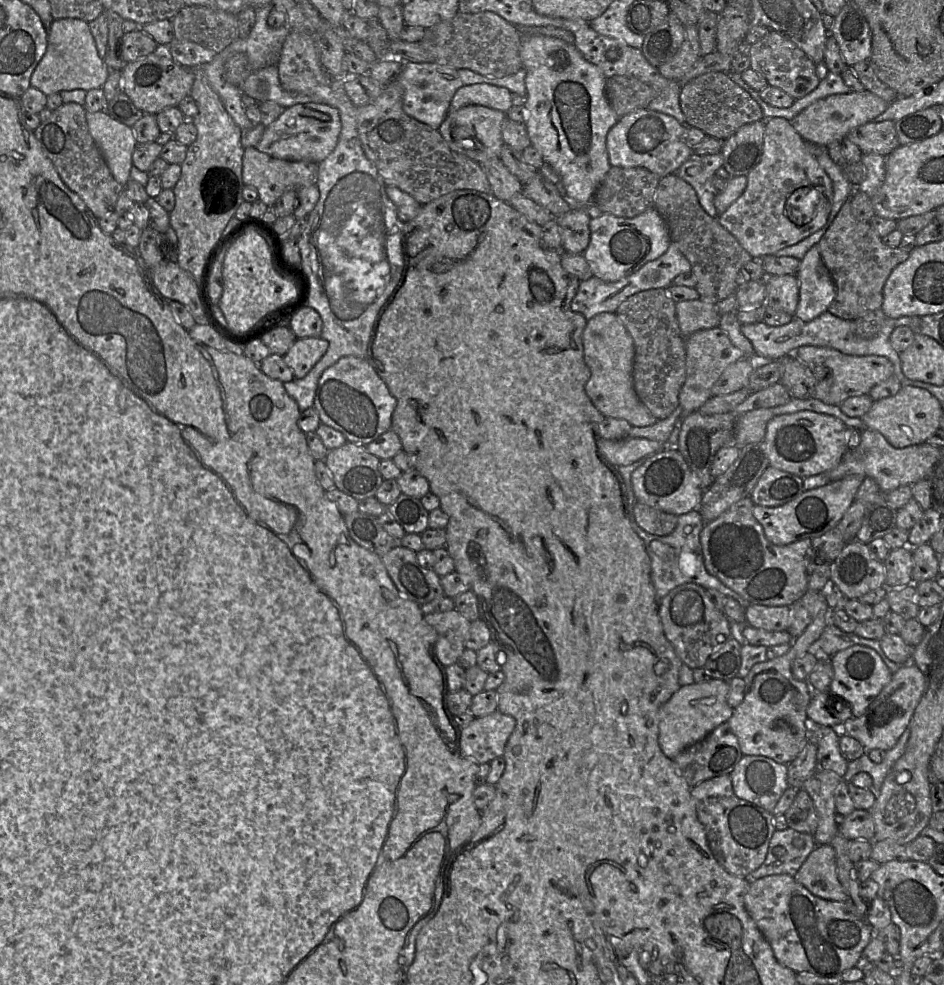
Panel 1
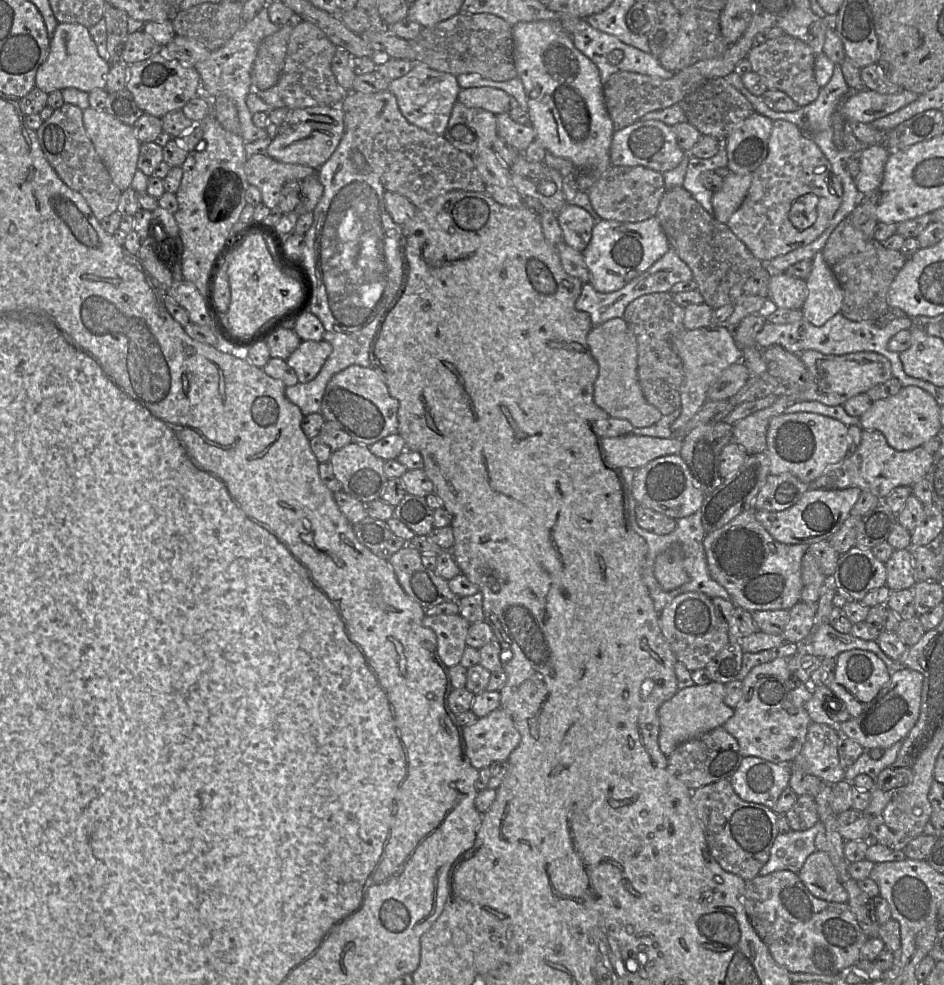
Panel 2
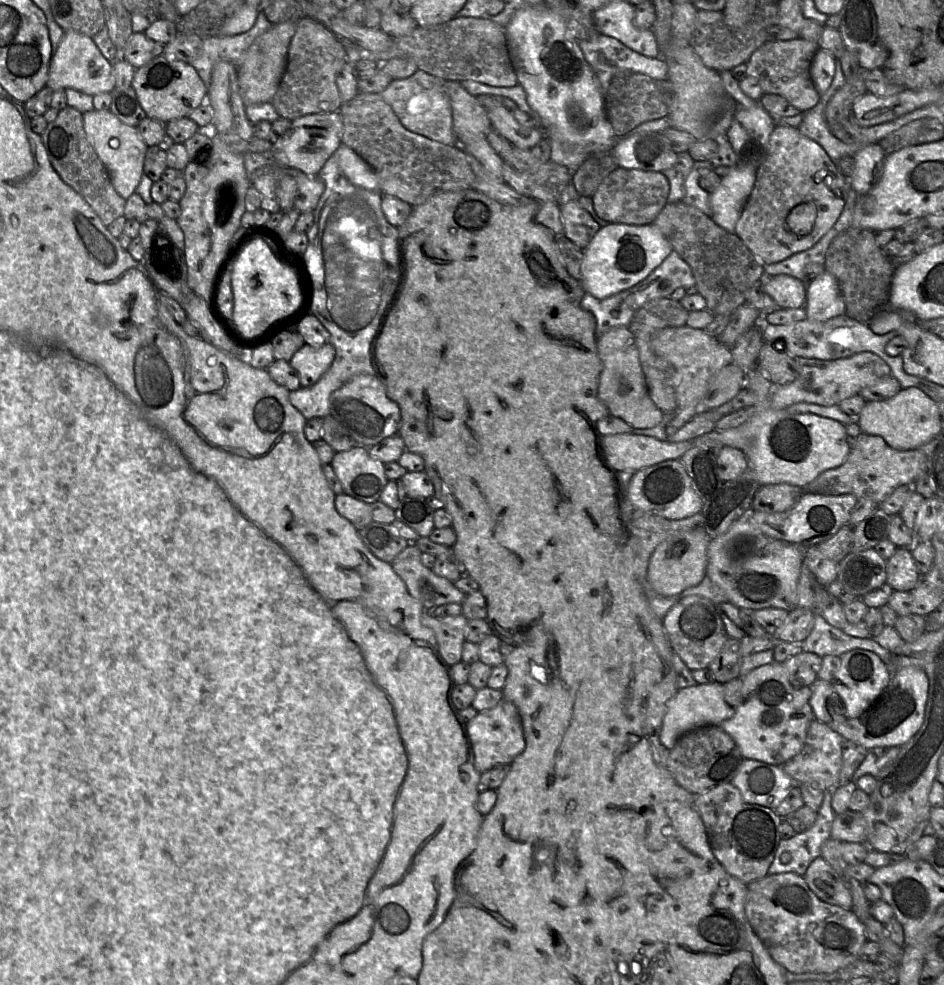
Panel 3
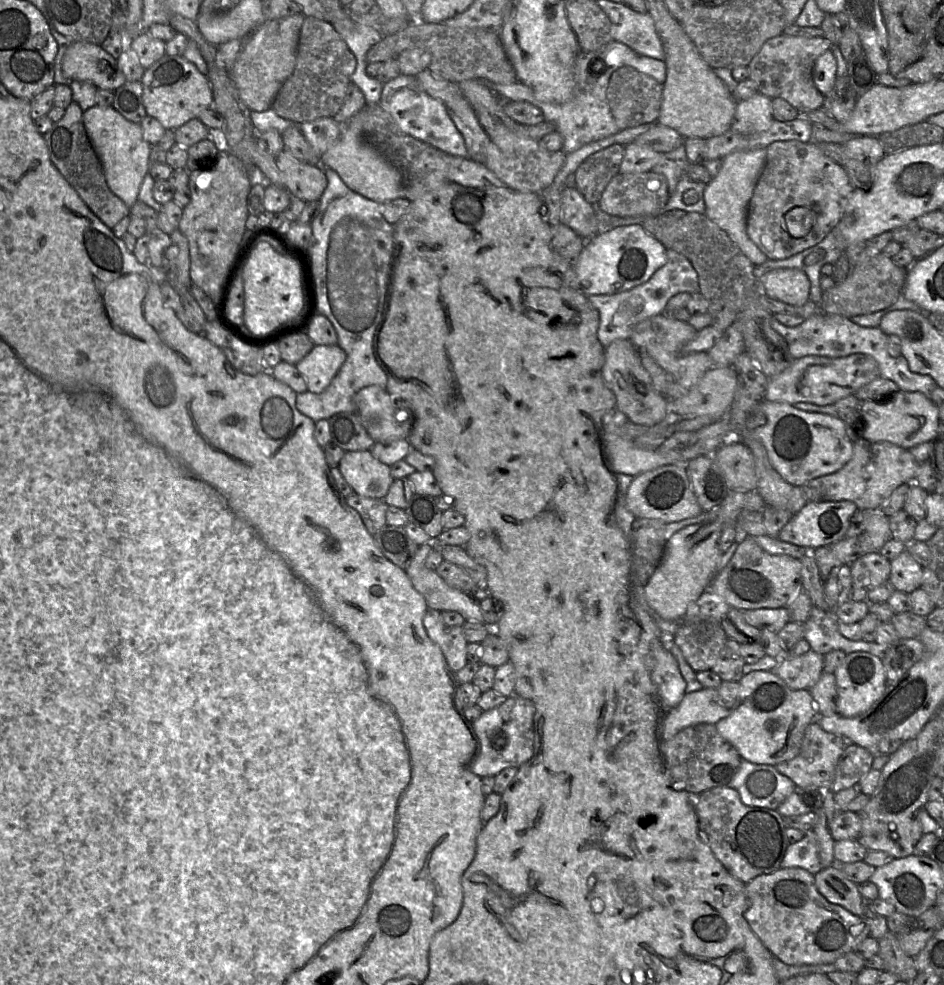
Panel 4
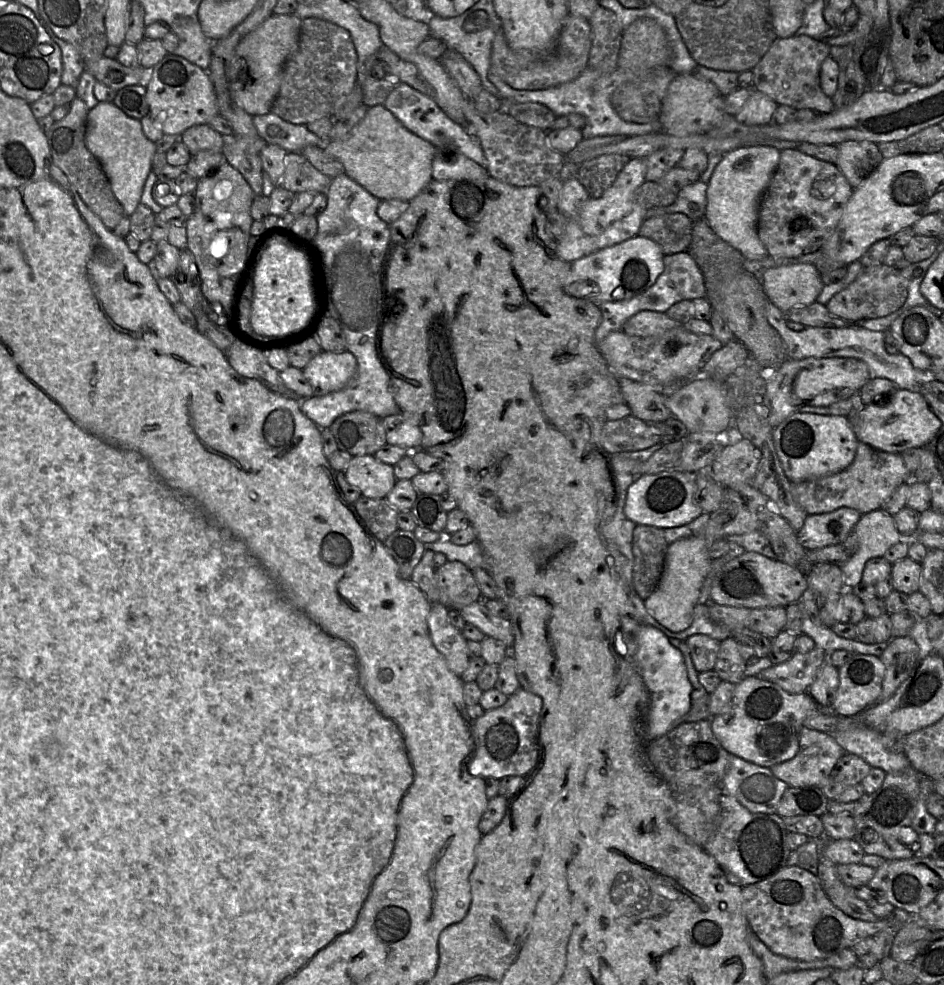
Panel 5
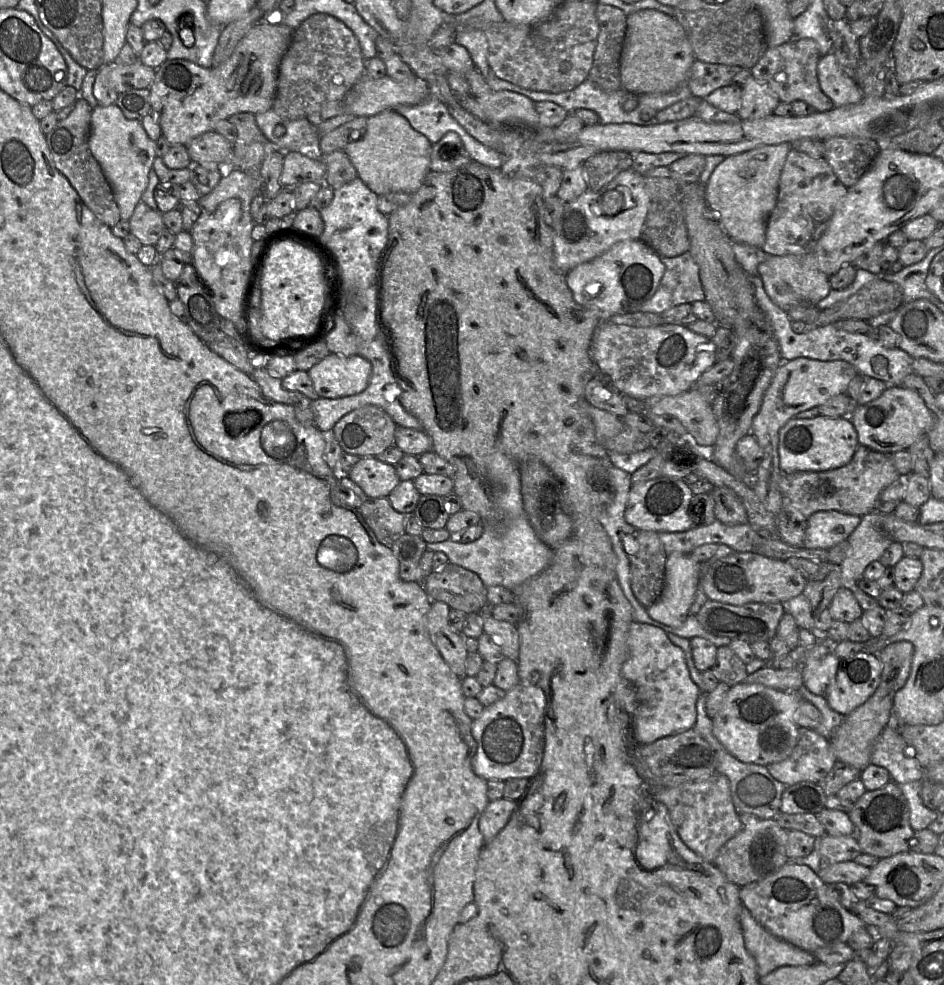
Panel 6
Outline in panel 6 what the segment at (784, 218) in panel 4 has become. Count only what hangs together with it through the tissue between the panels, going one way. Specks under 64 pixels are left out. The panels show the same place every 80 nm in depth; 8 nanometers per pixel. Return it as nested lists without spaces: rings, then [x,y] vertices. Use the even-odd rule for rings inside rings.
[[[791,148],[780,172],[777,203],[767,220],[766,238],[760,249],[770,255],[811,253],[847,190],[823,157],[814,158]]]

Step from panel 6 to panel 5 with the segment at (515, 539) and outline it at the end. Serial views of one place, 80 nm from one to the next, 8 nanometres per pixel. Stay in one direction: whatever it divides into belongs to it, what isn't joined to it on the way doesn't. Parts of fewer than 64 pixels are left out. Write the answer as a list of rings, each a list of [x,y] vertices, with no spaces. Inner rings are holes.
[[[443,537],[440,540],[426,546],[435,553],[441,552],[445,554],[449,561],[462,562],[470,570],[483,568],[488,571],[482,547],[477,540],[467,545],[457,545],[452,543],[448,538]]]

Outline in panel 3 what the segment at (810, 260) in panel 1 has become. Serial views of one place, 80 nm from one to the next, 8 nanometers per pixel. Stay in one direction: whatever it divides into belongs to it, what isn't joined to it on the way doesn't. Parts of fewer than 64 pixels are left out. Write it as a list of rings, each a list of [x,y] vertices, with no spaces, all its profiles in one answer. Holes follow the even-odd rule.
[[[828,271],[808,282],[805,310],[808,320],[818,322],[845,314],[845,301],[838,281]]]

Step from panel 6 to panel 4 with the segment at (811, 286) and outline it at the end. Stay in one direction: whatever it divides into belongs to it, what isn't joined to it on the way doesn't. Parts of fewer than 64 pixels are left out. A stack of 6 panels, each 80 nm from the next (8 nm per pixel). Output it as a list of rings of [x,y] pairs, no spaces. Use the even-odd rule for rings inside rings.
[[[781,268],[768,272],[759,280],[767,296],[793,306],[810,300],[810,280],[805,272],[795,268]]]

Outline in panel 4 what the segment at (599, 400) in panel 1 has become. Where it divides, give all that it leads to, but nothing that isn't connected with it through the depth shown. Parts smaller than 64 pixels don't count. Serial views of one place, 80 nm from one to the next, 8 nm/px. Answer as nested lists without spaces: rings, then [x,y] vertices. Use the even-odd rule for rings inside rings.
[[[616,340],[605,348],[602,378],[615,395],[615,408],[622,412],[628,421],[637,425],[653,426],[669,413],[668,399],[653,387],[650,375],[641,364],[639,351],[630,340]]]

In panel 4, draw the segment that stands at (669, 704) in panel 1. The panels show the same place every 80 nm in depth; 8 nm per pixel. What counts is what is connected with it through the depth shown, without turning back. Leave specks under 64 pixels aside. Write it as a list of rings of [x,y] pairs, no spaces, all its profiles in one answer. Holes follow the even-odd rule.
[[[715,688],[687,692],[675,708],[665,712],[661,725],[661,740],[668,740],[684,728],[695,724],[716,724],[729,716],[730,710],[720,704]]]

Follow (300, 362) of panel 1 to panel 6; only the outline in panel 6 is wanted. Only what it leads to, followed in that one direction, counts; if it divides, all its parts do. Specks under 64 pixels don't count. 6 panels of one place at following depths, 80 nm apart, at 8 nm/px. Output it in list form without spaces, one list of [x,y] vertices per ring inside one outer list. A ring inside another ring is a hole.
[[[330,353],[307,373],[319,397],[335,399],[363,392],[369,385],[372,366],[360,355]]]

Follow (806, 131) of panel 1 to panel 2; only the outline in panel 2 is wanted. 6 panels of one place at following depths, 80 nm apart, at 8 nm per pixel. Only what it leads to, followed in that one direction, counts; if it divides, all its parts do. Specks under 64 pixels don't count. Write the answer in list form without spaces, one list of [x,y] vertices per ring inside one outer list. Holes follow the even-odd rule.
[[[862,89],[851,91],[841,102],[839,111],[848,122],[872,123],[915,101],[918,94],[901,90],[896,94],[880,94]]]

